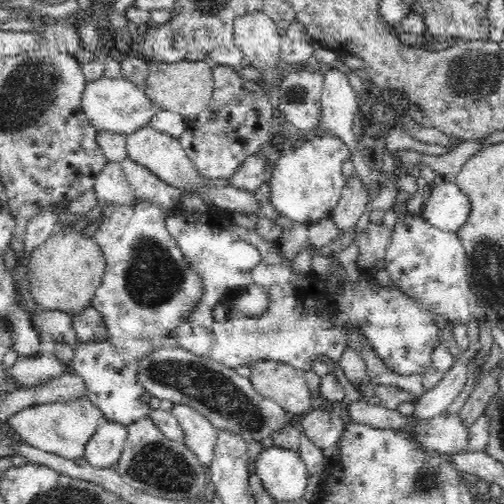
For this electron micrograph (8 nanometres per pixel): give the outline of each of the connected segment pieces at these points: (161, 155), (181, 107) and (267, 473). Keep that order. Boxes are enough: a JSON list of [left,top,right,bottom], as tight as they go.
[[127,125,208,192],[144,59,214,121],[254,446,309,502]]

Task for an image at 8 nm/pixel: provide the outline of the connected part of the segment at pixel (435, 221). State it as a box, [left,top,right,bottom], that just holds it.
[422,180,468,233]

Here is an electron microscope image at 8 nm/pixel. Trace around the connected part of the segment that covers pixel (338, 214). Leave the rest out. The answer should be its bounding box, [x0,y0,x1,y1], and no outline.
[332,173,371,234]

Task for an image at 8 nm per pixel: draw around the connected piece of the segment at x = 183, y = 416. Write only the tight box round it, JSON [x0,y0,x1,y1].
[171,403,219,470]

